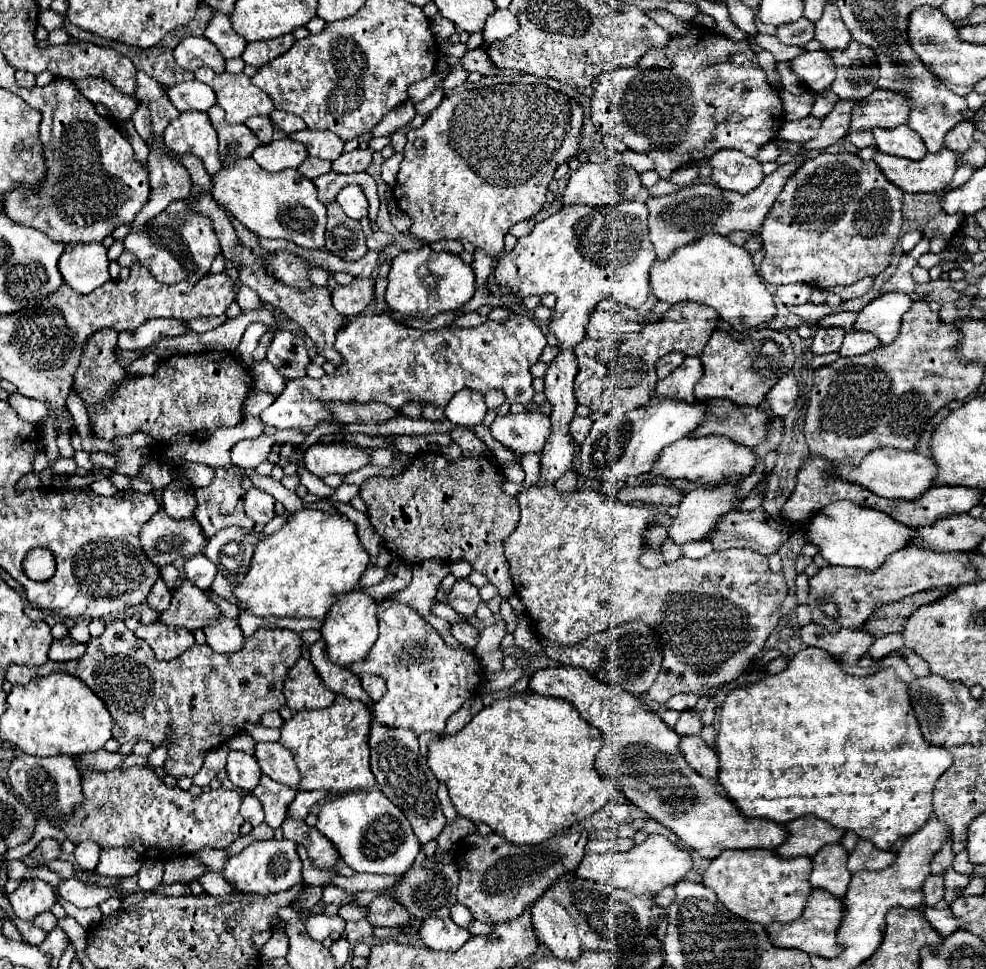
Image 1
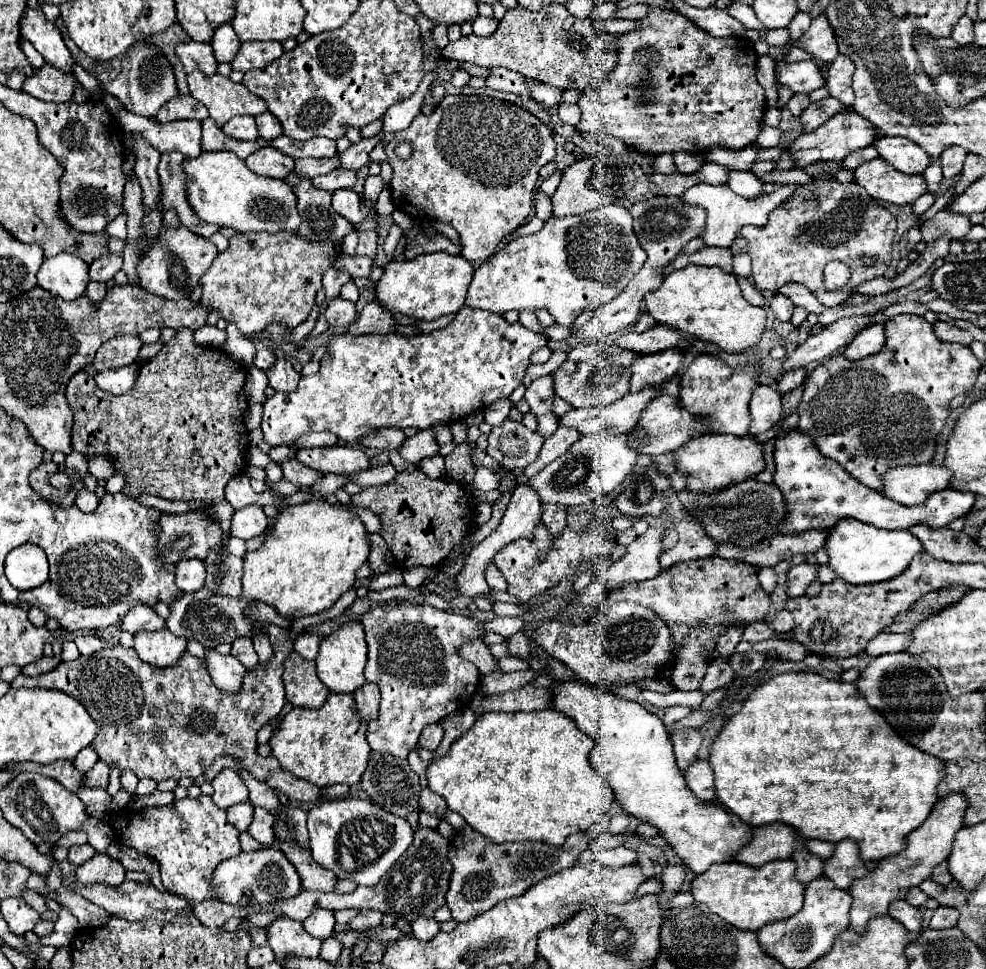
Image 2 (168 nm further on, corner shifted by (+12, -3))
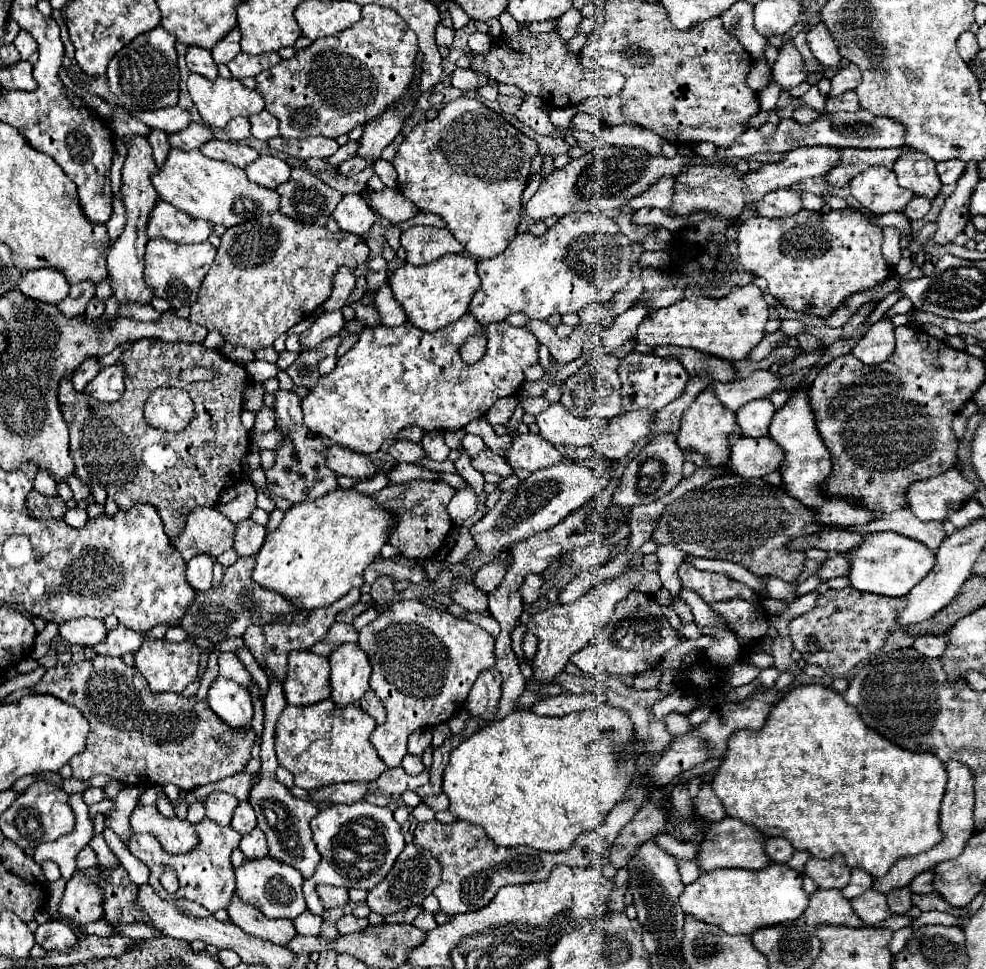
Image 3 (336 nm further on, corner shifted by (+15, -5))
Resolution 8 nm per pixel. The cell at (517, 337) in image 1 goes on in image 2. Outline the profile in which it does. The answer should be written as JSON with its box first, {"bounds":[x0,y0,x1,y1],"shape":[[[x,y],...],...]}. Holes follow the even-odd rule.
{"bounds":[262,307,546,445],"shape":[[[462,307],[456,319],[438,331],[428,335],[350,335],[338,333],[326,341],[326,353],[320,359],[320,371],[302,377],[296,391],[276,391],[274,397],[266,399],[262,415],[262,431],[266,443],[290,445],[300,435],[330,431],[342,441],[352,443],[360,435],[378,427],[406,427],[428,429],[430,425],[444,421],[454,423],[464,419],[472,409],[486,409],[490,403],[502,397],[510,397],[512,391],[522,383],[530,355],[544,347],[546,339],[542,333],[528,331],[522,323],[508,323],[502,315]]]}

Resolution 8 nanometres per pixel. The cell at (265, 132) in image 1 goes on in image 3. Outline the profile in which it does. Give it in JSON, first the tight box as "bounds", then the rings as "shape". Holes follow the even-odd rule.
{"bounds":[225,117,251,141],"shape":[[[235,117],[231,119],[227,125],[225,125],[225,135],[231,139],[231,141],[241,141],[241,139],[247,139],[251,137],[249,133],[249,121],[245,117]]]}

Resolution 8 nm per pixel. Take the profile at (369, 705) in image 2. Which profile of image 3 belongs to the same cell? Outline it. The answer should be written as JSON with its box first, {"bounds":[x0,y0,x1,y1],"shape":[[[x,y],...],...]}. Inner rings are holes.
{"bounds":[359,691,385,725],"shape":[[[367,691],[367,693],[363,695],[363,699],[359,701],[359,705],[361,705],[361,709],[363,709],[365,713],[369,713],[369,715],[377,721],[377,725],[385,723],[385,709],[383,709],[383,703],[381,703],[381,699],[379,699],[373,691]]]}

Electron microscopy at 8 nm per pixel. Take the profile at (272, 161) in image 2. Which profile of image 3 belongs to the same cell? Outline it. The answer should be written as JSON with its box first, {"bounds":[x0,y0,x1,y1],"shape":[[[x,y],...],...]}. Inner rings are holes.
{"bounds":[245,155,291,189],"shape":[[[261,155],[255,163],[245,167],[245,173],[247,173],[249,181],[253,181],[265,189],[277,189],[281,183],[289,181],[291,167],[281,157]]]}

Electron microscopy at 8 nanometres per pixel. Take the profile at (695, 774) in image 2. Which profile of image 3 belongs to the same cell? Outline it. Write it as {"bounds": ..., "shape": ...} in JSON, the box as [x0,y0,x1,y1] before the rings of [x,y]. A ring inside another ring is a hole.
{"bounds":[697,783,725,823],"shape":[[[709,783],[701,785],[701,791],[697,795],[697,811],[701,815],[701,819],[705,819],[707,823],[717,823],[721,819],[725,819],[725,811],[721,801],[715,797],[713,789]]]}

